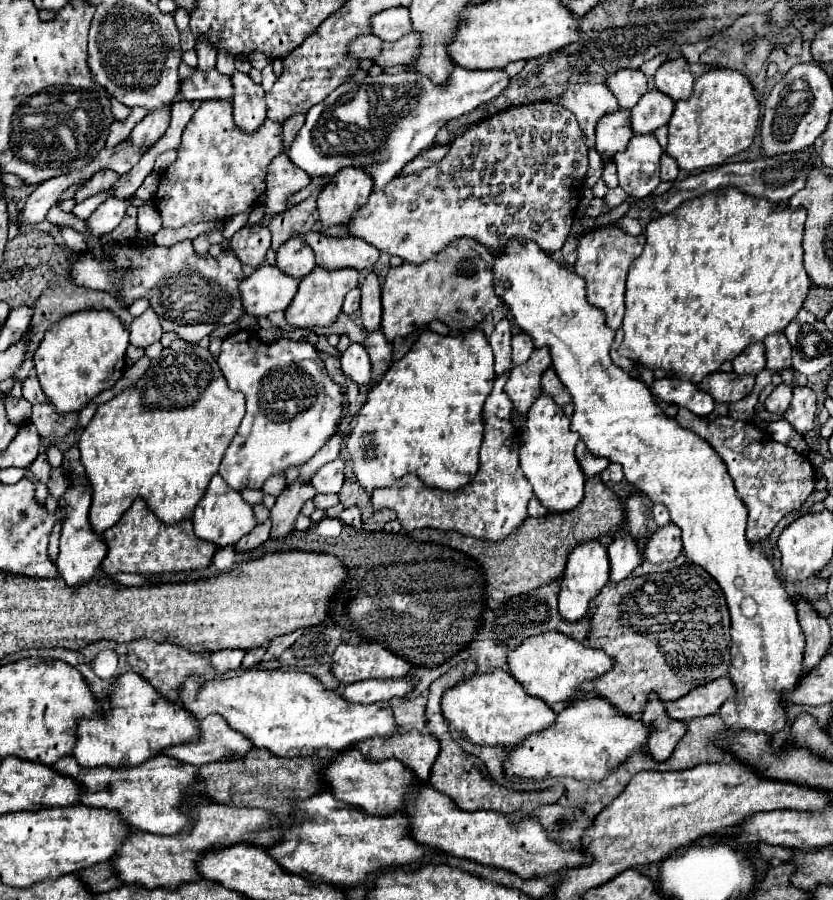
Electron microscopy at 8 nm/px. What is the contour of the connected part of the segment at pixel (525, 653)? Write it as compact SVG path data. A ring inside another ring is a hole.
M544 631L542 635L532 635L530 639L522 641L520 647L510 651L508 669L528 695L542 699L546 705L556 705L568 703L582 683L610 671L612 659L602 649L592 649L558 631Z

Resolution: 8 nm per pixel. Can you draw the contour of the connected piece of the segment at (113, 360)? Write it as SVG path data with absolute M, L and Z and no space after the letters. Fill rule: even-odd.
M88 309L62 317L46 333L34 351L34 369L48 401L60 411L80 411L92 397L110 389L126 371L128 329L108 309Z

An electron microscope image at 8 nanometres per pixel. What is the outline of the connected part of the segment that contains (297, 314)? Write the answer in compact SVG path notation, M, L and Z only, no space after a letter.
M314 267L314 271L308 273L302 279L294 301L284 311L286 313L286 321L290 325L294 325L294 327L314 327L314 325L330 327L336 321L336 317L340 315L340 311L342 311L342 303L344 303L346 293L350 289L358 287L358 279L360 279L360 273L354 271L354 269L326 271L324 267Z

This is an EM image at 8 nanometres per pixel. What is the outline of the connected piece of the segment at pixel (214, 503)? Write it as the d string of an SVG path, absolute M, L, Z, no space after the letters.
M214 475L204 497L194 509L192 525L200 539L210 541L218 547L226 547L226 545L236 545L244 535L248 535L256 525L256 517L254 517L252 505L246 503L238 491L228 487L228 483L220 475Z

